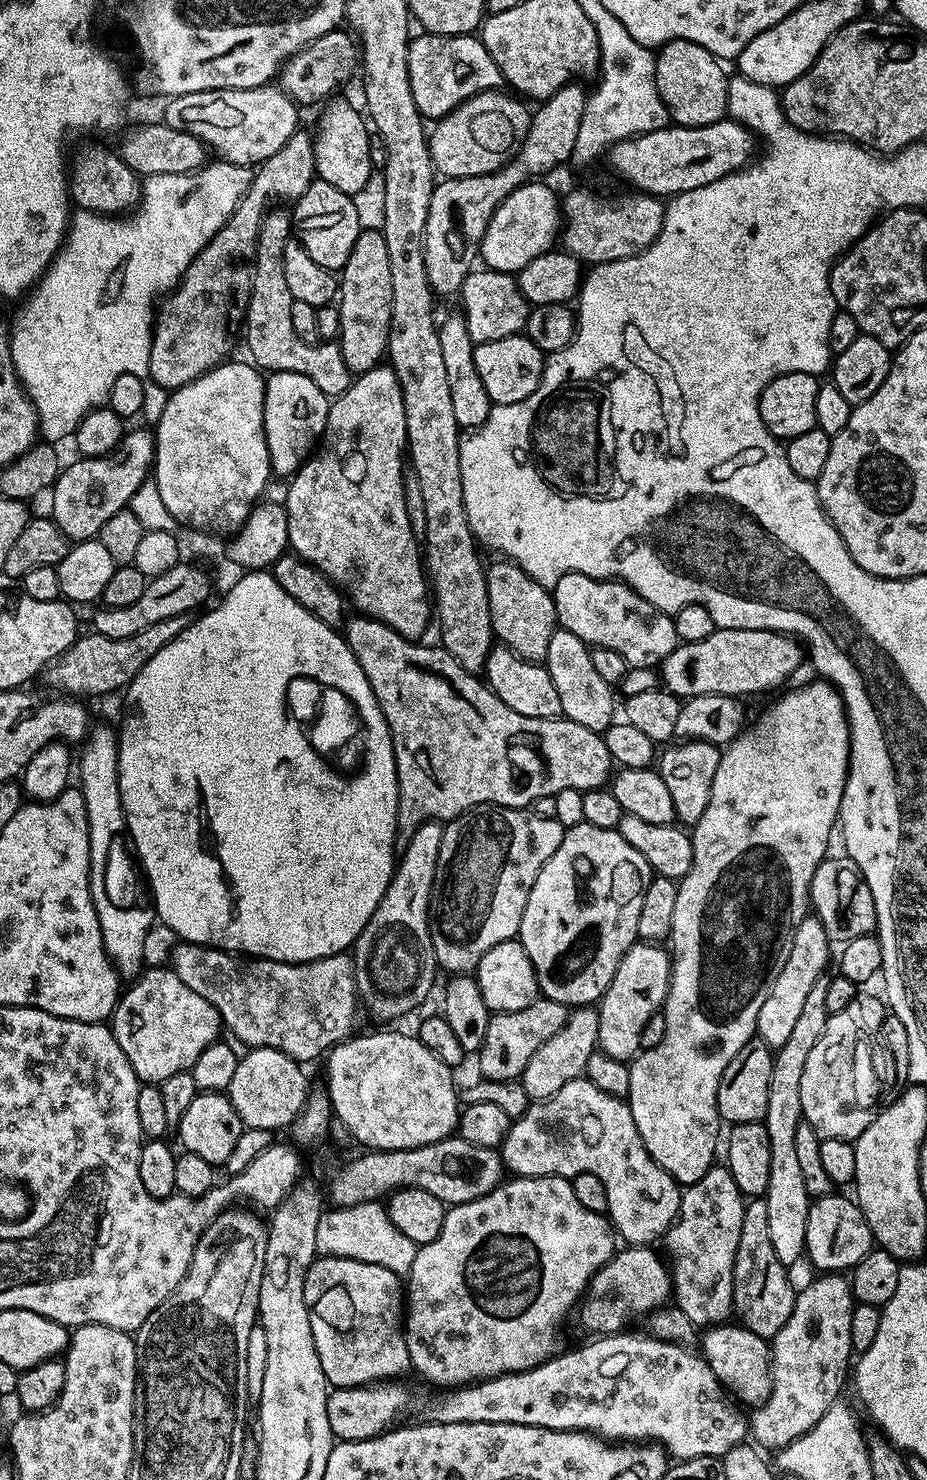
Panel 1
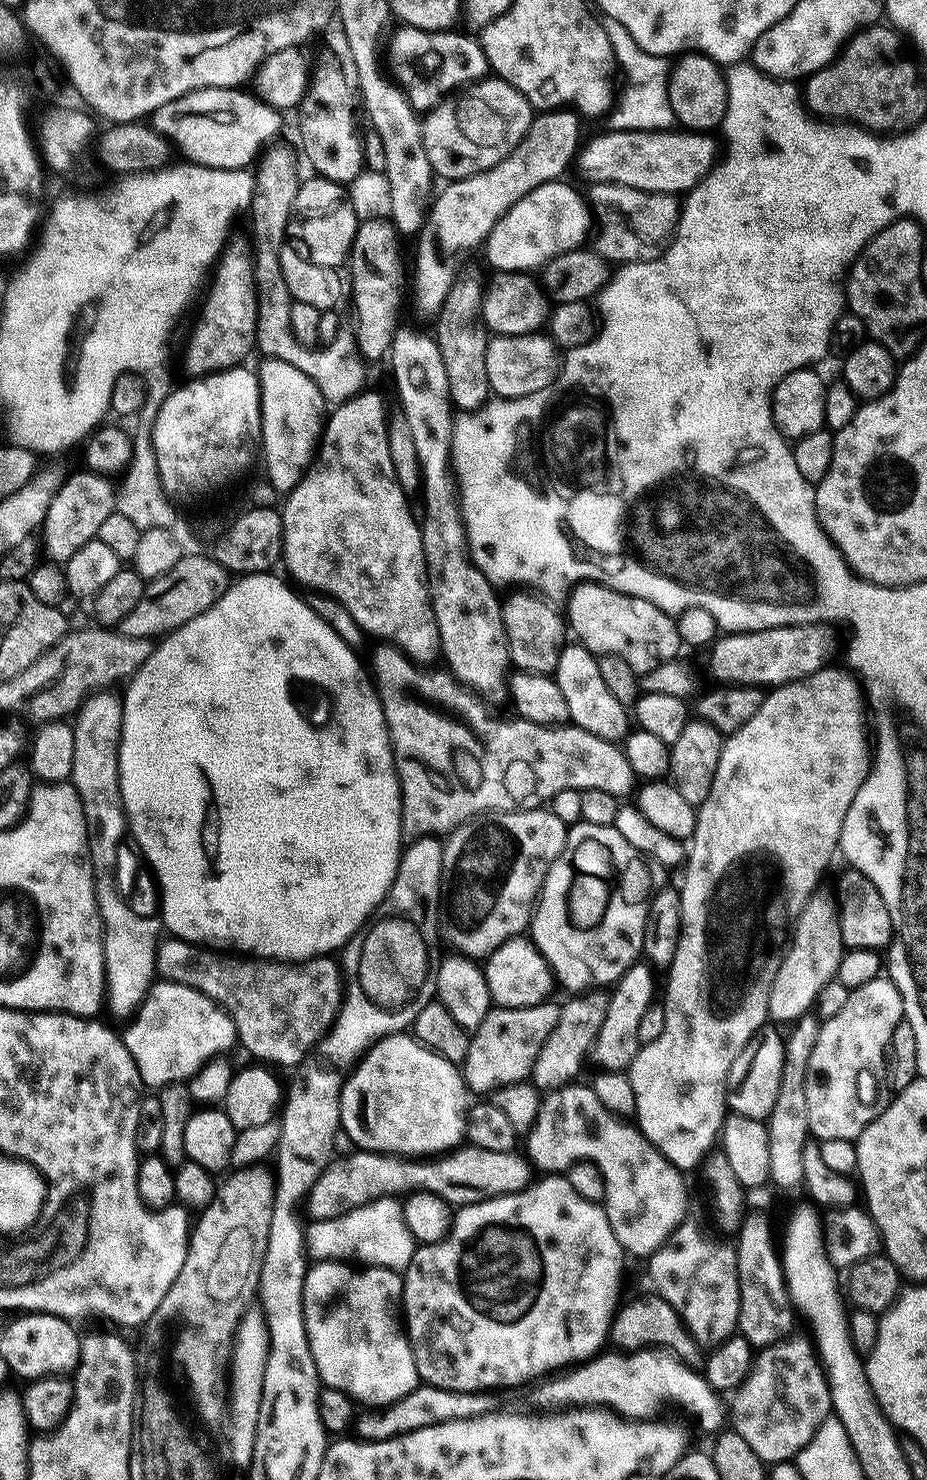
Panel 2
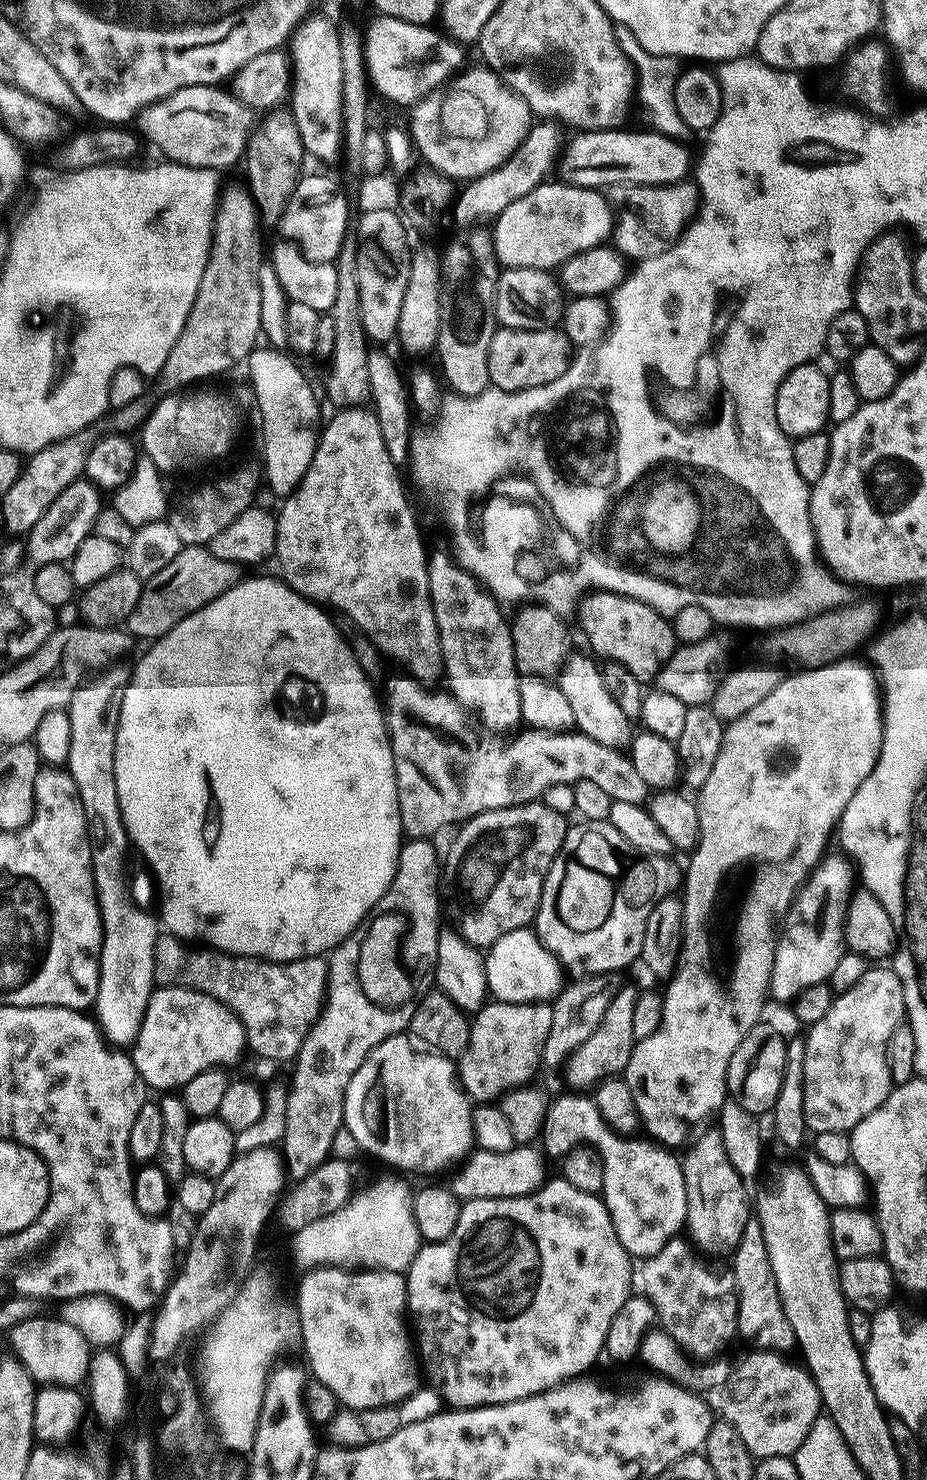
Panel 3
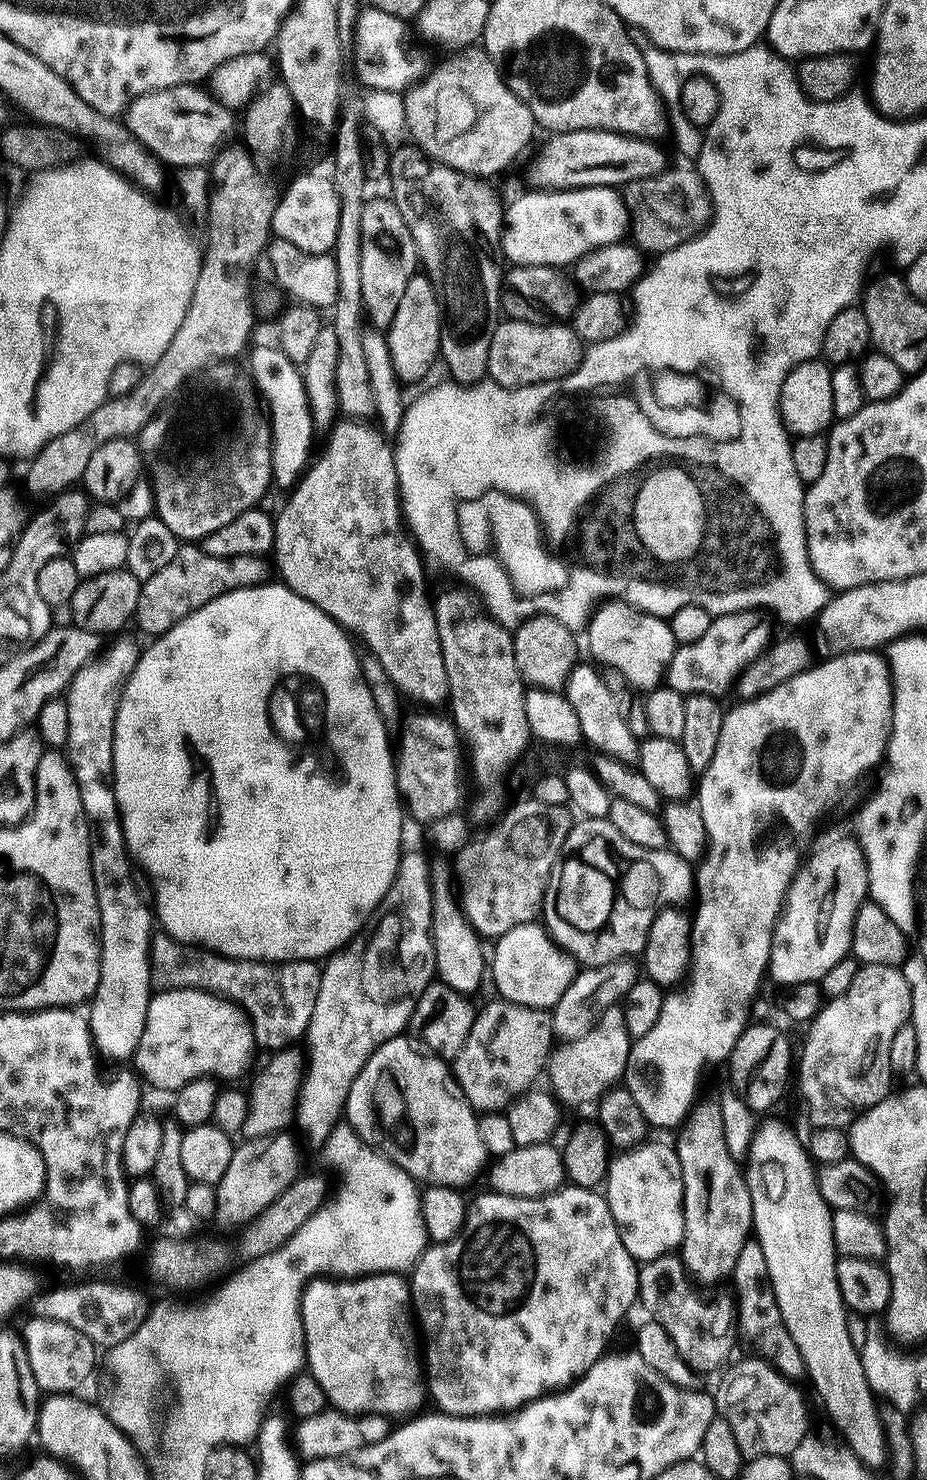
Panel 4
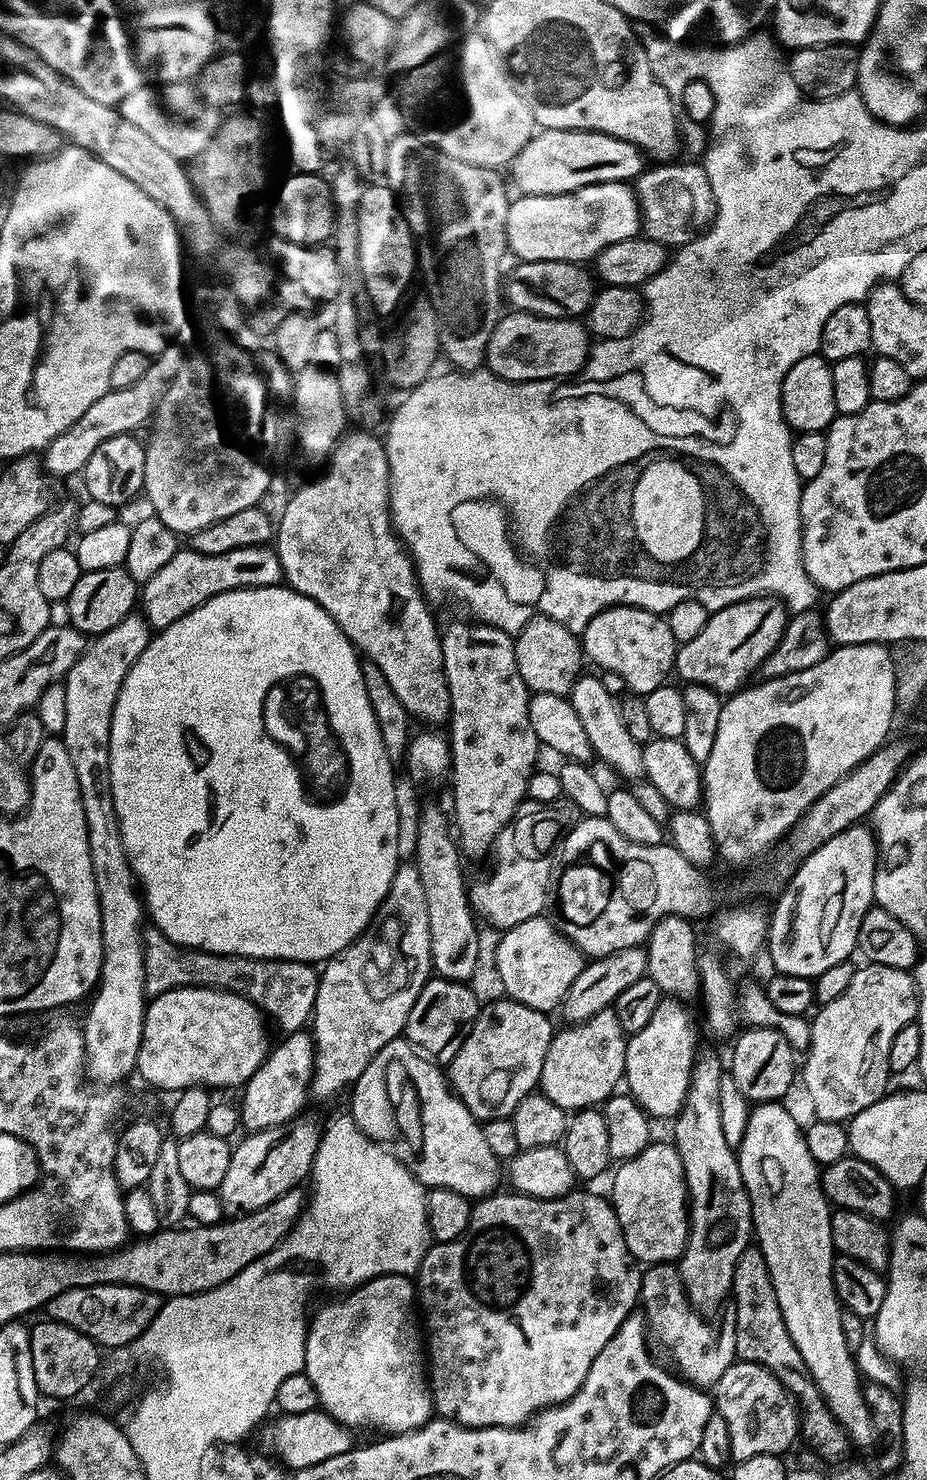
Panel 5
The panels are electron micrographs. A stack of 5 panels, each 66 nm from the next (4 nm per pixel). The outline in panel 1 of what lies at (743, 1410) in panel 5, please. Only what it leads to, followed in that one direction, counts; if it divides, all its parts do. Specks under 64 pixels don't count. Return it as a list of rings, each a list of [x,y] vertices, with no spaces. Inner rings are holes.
[[[820,1274],[817,1277],[817,1280],[810,1281],[804,1289],[801,1287],[797,1291],[794,1310],[790,1318],[786,1318],[786,1326],[782,1326],[782,1330],[778,1330],[778,1334],[770,1340],[770,1394],[750,1412],[751,1439],[764,1450],[785,1448],[812,1429],[822,1414],[826,1414],[826,1410],[841,1399],[844,1375],[850,1372],[850,1361],[854,1356],[850,1342],[850,1318],[854,1307],[852,1285],[844,1274]]]

